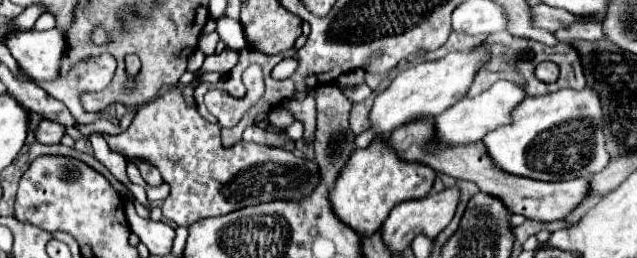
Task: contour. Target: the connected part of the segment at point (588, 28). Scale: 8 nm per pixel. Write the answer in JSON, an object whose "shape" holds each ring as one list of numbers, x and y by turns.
{"shape":[[581,22,581,24,571,24,571,28,565,28,563,32,555,34,559,42,571,42,571,40,589,40,597,42,603,40,603,28,597,22]]}

